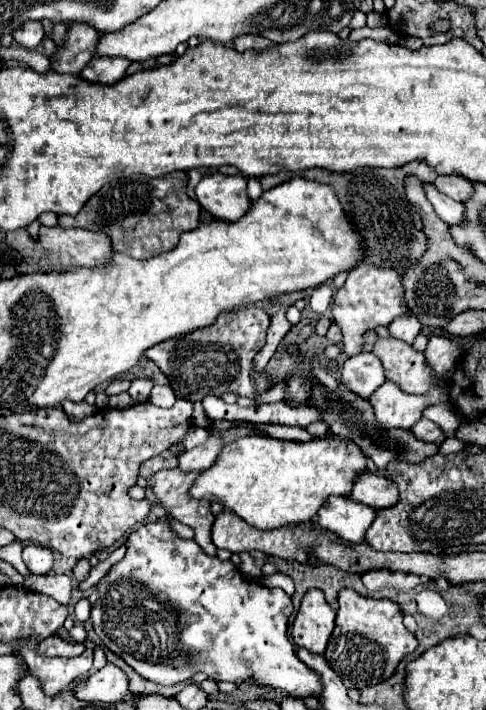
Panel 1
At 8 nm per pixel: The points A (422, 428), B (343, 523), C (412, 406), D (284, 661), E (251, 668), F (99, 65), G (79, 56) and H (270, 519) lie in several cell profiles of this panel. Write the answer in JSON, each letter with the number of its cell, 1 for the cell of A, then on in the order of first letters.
{"A":1,"B":2,"C":3,"D":4,"E":4,"F":5,"G":6,"H":7}

